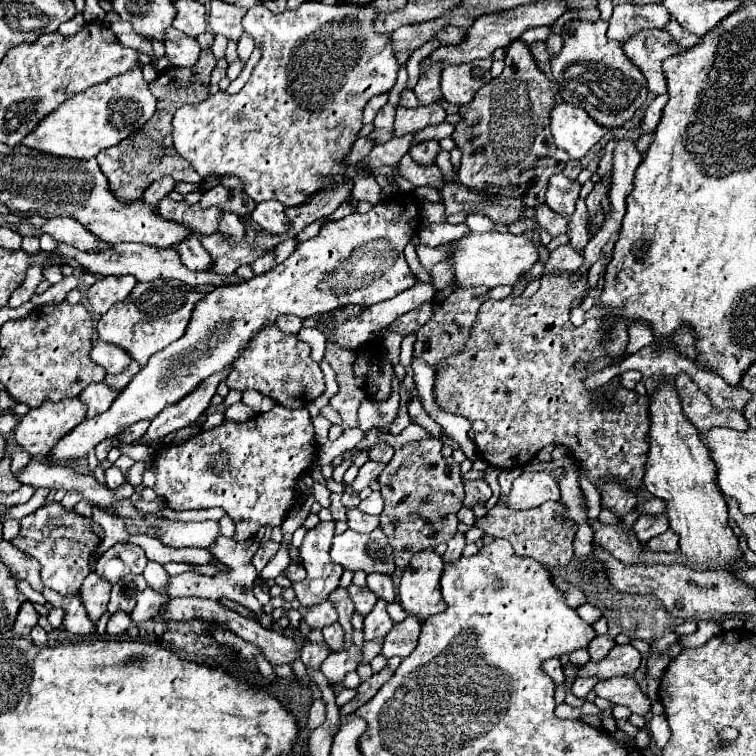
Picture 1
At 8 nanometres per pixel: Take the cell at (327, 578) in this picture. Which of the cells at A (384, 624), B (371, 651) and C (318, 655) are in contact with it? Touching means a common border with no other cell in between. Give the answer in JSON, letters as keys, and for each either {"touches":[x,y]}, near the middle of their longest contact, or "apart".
{"A":"apart","B":"apart","C":"apart"}

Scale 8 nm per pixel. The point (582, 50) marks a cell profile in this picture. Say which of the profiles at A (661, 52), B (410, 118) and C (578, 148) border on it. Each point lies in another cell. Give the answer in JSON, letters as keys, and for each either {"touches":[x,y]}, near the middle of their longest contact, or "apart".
{"A":{"touches":[635,65]},"B":"apart","C":{"touches":[587,114]}}

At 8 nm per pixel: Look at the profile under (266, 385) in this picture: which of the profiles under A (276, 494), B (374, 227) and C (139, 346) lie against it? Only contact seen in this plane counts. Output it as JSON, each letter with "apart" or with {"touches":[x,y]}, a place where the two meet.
{"A":{"touches":[290,408]},"B":{"touches":[250,340]},"C":"apart"}

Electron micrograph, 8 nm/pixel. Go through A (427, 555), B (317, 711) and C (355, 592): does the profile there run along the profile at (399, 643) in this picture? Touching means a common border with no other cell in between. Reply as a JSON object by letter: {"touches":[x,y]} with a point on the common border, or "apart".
{"A":{"touches":[416,616]},"B":"apart","C":"apart"}

